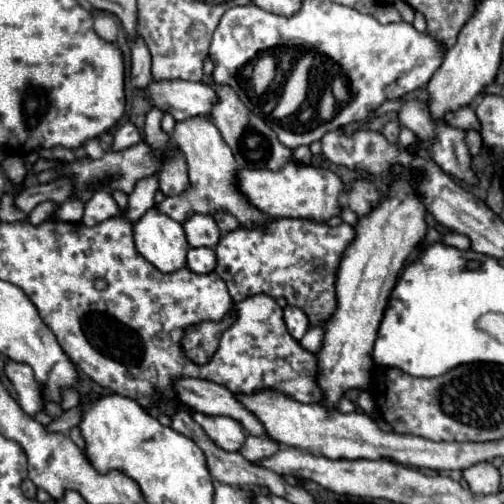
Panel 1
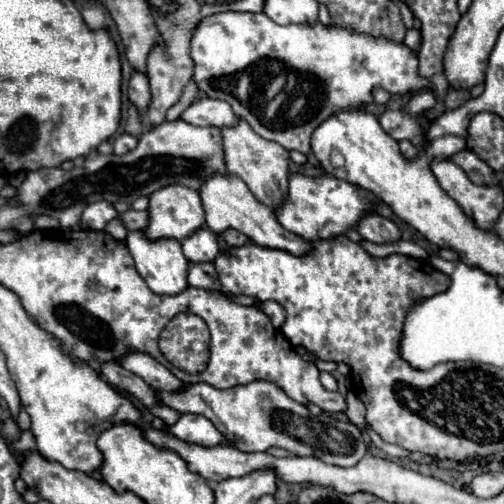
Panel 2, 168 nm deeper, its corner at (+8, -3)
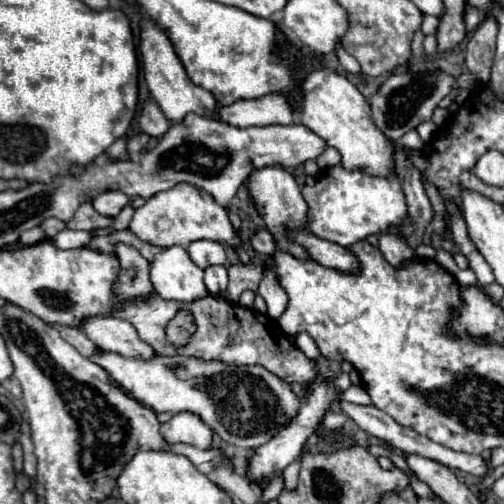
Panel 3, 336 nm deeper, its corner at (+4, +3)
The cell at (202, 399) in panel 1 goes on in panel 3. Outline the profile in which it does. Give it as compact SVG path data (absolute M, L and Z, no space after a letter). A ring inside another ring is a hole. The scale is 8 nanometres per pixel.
M90 316L82 320L80 330L102 350L136 358L136 354L154 354L154 350L140 342L134 326L122 318L112 316Z

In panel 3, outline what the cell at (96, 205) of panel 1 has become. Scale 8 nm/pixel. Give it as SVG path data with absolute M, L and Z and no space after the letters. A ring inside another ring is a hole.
M108 190L104 194L98 194L92 204L96 208L98 214L102 216L116 216L120 214L120 210L130 202L130 196L120 192L120 190Z

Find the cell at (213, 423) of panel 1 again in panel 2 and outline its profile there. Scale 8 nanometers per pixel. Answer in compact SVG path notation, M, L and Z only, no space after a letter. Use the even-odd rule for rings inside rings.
M182 414L180 420L168 428L172 436L198 444L198 446L218 446L224 442L224 436L216 430L216 426L206 418L206 416L196 416L196 414Z

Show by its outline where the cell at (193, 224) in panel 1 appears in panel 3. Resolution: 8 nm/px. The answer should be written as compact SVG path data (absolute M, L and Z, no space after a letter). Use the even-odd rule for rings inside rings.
M196 240L186 248L186 252L192 258L192 262L202 270L206 270L208 266L226 262L224 248L218 242L212 242L212 240Z

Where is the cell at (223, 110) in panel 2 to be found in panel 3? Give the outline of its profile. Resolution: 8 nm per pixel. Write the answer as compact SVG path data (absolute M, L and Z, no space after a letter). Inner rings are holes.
M266 94L256 100L240 100L220 110L220 118L236 128L292 124L294 110L282 94Z

